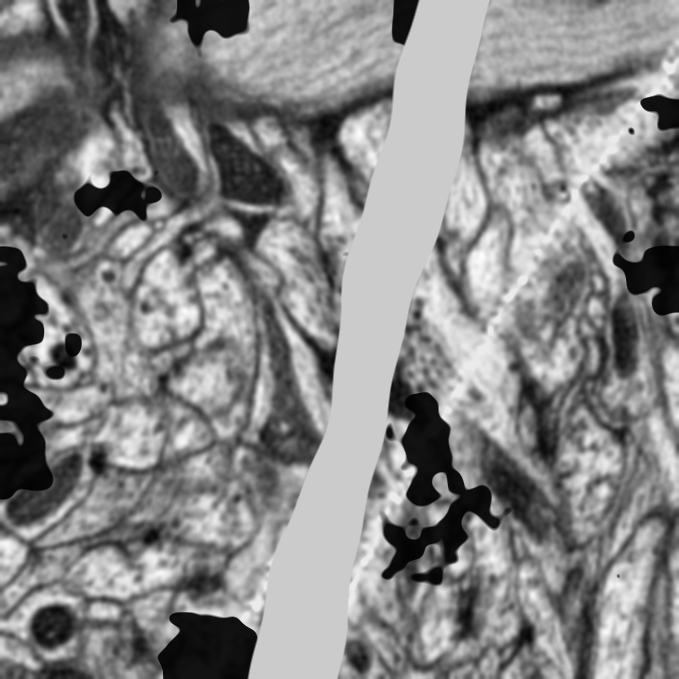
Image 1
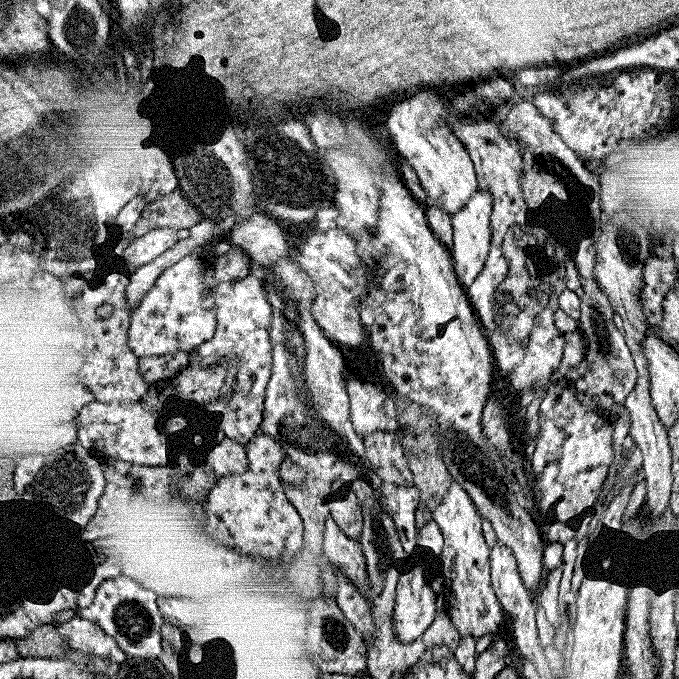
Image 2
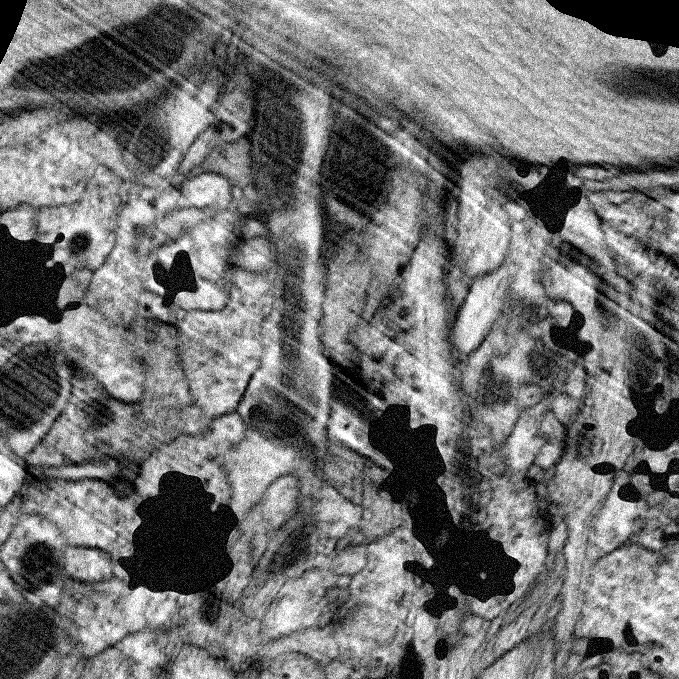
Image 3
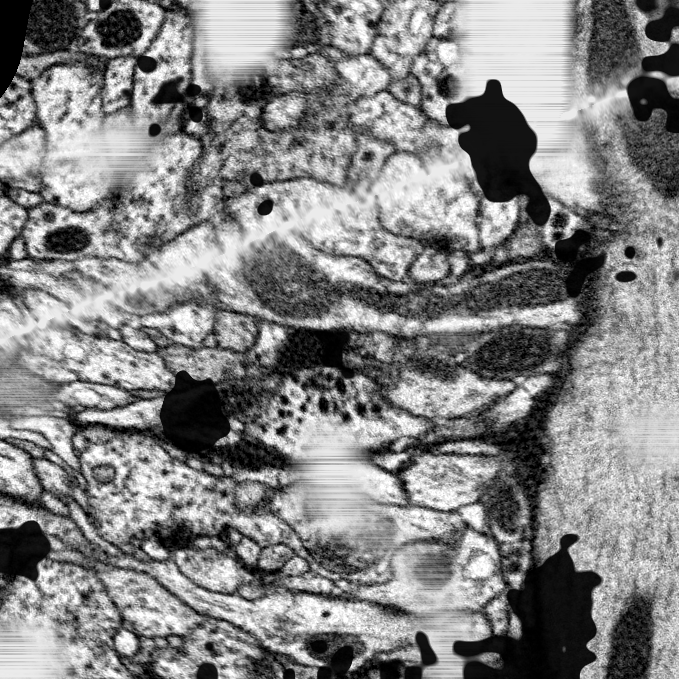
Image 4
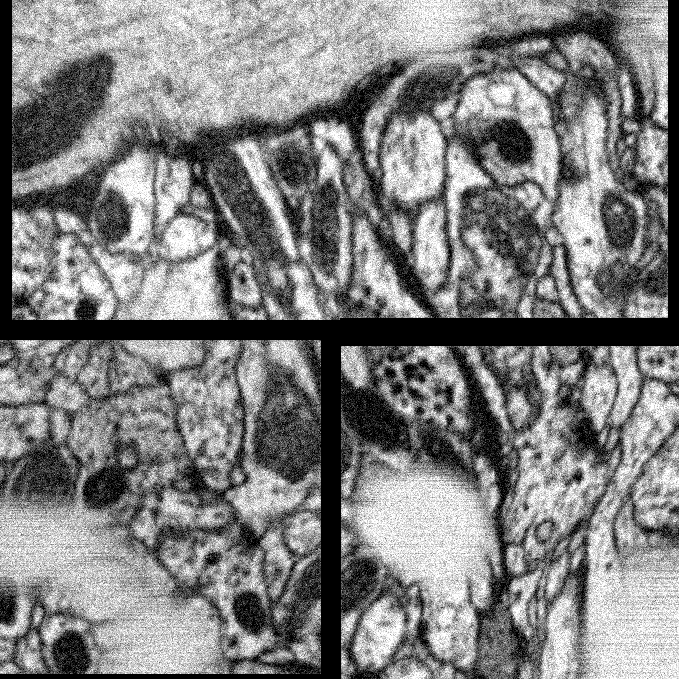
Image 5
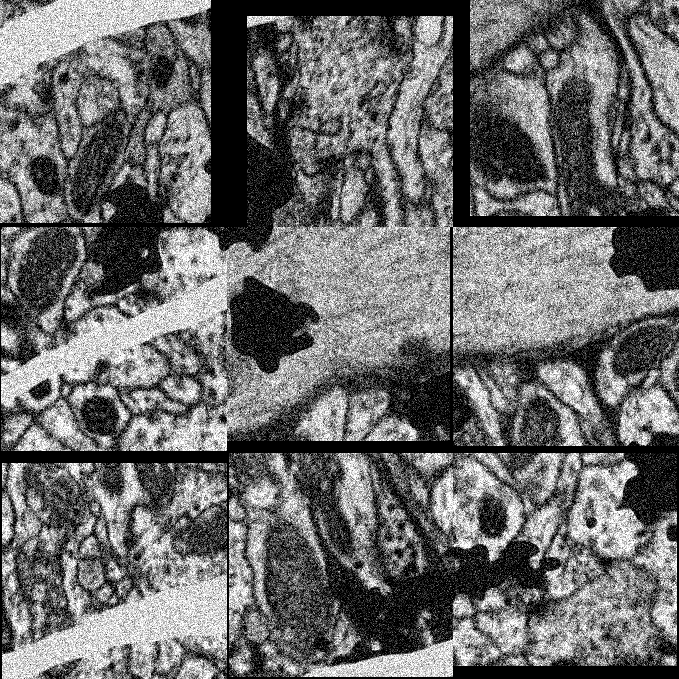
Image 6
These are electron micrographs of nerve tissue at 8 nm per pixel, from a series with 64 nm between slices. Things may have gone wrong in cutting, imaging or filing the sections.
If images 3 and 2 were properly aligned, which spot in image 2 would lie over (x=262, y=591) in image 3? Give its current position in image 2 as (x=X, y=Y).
(x=375, y=605)

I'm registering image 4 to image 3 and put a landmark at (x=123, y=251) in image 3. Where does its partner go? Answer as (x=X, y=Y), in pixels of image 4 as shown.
(x=432, y=138)

